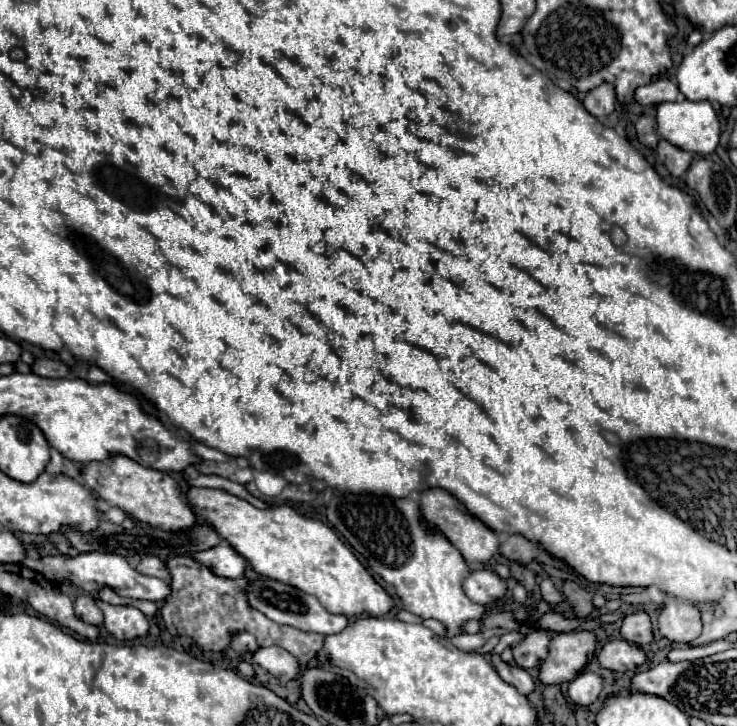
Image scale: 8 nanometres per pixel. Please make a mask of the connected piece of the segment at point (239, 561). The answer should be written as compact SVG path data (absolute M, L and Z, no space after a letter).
M217 545L217 549L193 553L193 559L211 569L211 573L215 573L217 577L229 577L229 579L243 577L247 567L247 561L241 555L237 555L229 545Z

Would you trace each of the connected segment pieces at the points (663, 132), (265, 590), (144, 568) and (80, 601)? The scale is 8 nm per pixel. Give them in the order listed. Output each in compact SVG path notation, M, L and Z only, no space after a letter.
M685 99L685 101L661 103L657 107L657 133L669 143L685 151L697 151L699 155L709 155L719 145L721 123L719 123L717 111L713 109L709 101L687 101Z
M265 577L249 579L245 591L247 591L247 601L249 601L249 605L253 609L265 613L271 621L281 623L281 625L291 625L291 627L297 627L301 631L313 631L313 633L321 633L321 635L331 635L331 633L339 633L349 623L347 617L329 613L317 601L317 597L313 597L309 593L303 593L301 589L285 585L285 583L275 581L275 579L265 579Z
M145 557L145 559L141 559L137 565L135 565L135 569L139 571L139 573L145 573L145 575L149 575L149 577L157 577L157 579L163 579L163 581L169 581L169 571L167 571L167 567L165 567L165 563L163 561L159 561L157 557Z
M79 595L75 599L75 613L77 613L77 619L89 625L97 625L97 627L103 625L103 613L93 595Z

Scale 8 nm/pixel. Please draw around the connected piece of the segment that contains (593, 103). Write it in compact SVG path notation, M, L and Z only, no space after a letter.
M609 83L599 85L597 89L591 89L582 101L584 108L595 117L609 115L615 109L615 103L617 103L617 95L615 95L613 85Z

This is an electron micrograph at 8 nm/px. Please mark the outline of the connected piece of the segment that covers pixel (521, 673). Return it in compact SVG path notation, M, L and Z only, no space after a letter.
M491 655L491 661L493 661L497 673L501 675L501 679L507 681L509 685L513 685L519 693L529 695L529 693L535 689L533 677L531 677L525 669L521 669L521 667L517 667L517 665L507 665L507 663L503 663L503 661L499 659L499 655Z

